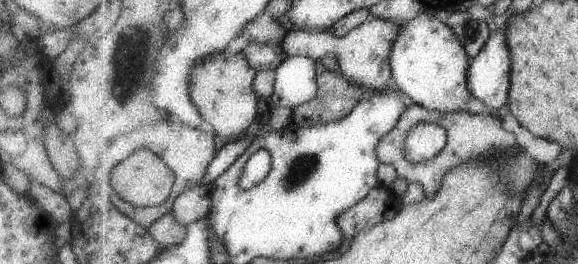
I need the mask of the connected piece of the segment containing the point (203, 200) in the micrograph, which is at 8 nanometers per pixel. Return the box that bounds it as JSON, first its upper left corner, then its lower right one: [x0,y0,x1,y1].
[173,185,214,225]

